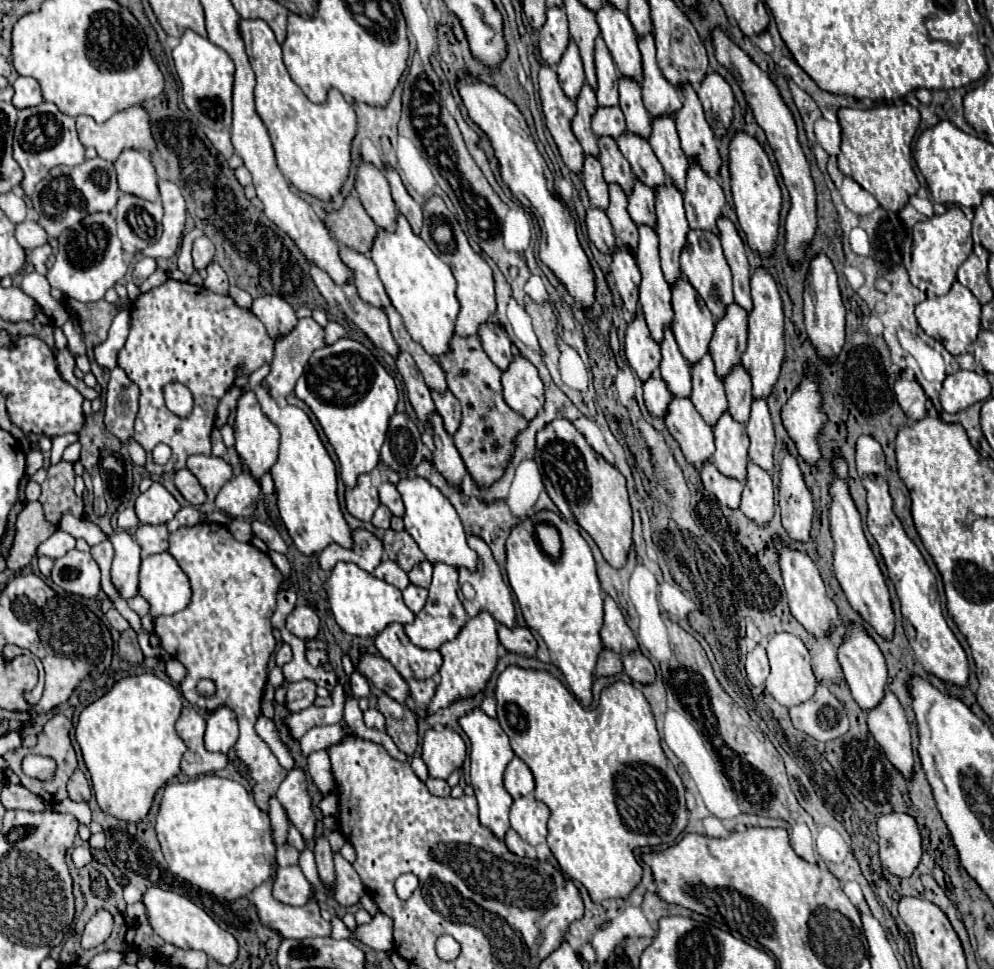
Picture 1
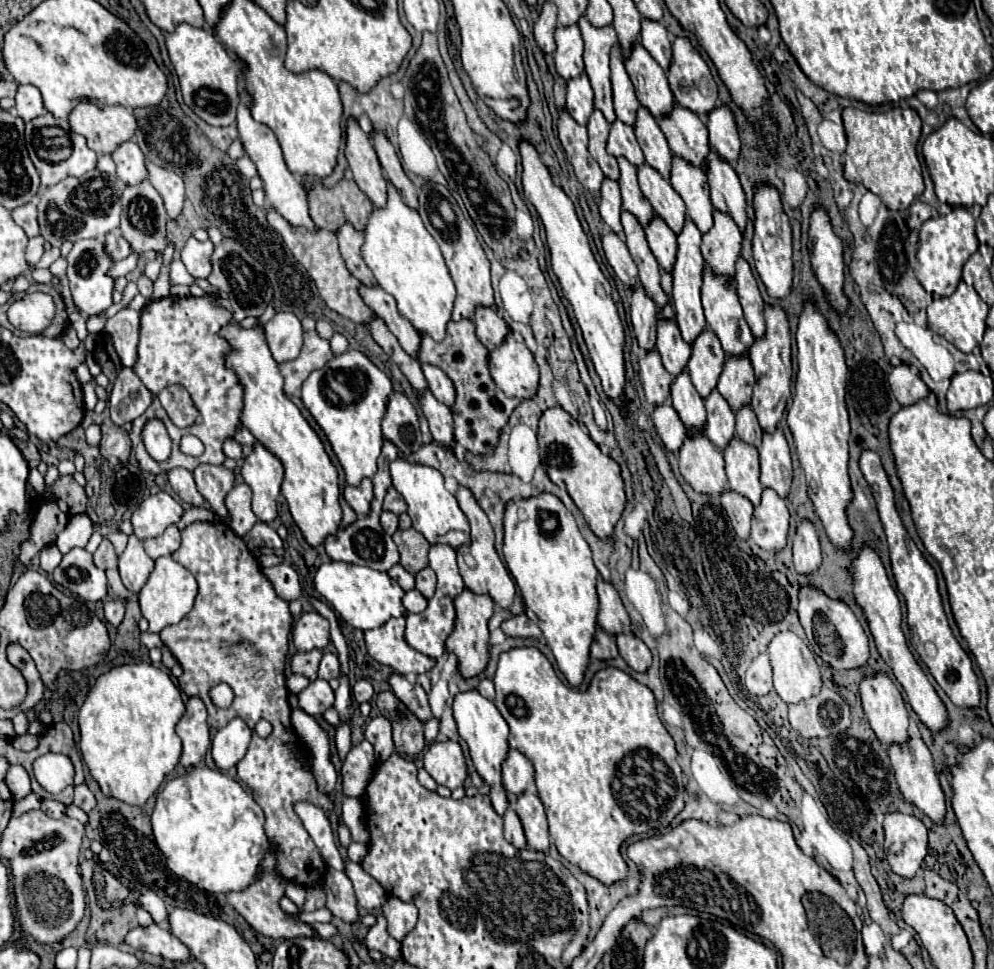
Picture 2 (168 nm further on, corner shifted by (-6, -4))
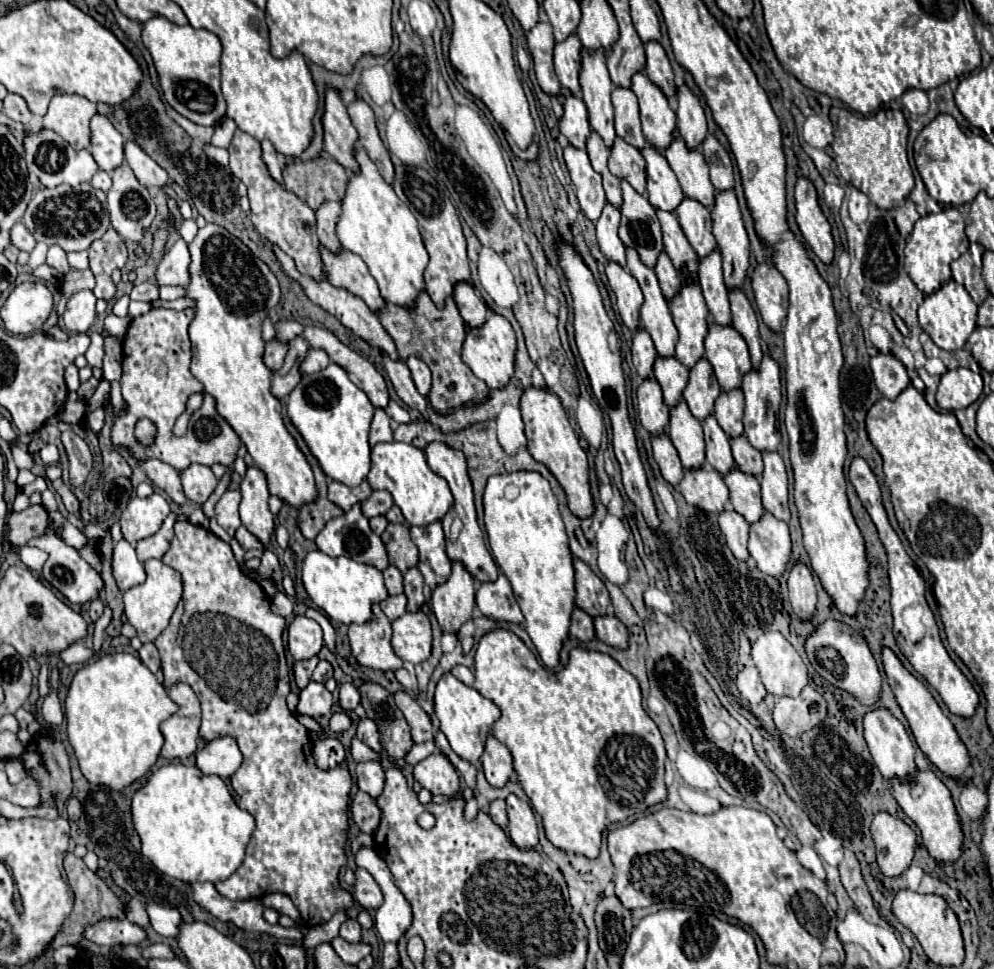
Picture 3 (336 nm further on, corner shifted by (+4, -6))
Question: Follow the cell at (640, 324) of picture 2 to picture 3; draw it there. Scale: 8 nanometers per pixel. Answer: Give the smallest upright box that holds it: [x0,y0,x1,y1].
[632,327,656,379]

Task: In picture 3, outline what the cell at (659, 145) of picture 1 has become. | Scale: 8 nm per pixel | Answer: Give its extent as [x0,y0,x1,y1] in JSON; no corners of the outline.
[676,199,716,259]

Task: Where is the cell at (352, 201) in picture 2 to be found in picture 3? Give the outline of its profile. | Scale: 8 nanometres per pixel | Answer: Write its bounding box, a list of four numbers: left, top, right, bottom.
[282,157,348,211]

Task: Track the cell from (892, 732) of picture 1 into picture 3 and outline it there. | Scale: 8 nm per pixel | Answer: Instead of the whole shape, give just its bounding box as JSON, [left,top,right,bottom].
[892,771,964,863]

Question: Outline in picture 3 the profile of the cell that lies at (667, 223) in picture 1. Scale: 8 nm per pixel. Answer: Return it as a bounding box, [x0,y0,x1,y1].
[670,277,708,369]

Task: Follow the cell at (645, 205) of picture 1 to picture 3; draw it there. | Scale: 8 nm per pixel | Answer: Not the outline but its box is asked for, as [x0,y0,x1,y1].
[656,253,680,301]

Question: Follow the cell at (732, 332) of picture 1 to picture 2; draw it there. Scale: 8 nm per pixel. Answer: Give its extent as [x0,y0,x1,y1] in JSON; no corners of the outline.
[718,353,756,411]

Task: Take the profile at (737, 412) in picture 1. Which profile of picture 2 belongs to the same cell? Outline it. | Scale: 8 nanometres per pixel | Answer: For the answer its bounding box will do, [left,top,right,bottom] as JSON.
[736,405,762,447]

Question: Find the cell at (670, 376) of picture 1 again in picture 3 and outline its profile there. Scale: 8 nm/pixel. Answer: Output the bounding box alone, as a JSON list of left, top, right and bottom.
[668,401,706,469]

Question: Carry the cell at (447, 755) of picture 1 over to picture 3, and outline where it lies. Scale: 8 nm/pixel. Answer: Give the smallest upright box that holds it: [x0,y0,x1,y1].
[414,753,460,797]

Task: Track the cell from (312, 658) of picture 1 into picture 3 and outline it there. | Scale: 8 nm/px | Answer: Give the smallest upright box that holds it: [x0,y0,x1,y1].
[312,661,332,683]

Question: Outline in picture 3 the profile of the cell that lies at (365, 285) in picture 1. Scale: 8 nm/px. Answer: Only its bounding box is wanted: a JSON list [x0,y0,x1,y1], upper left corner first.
[316,201,340,253]

